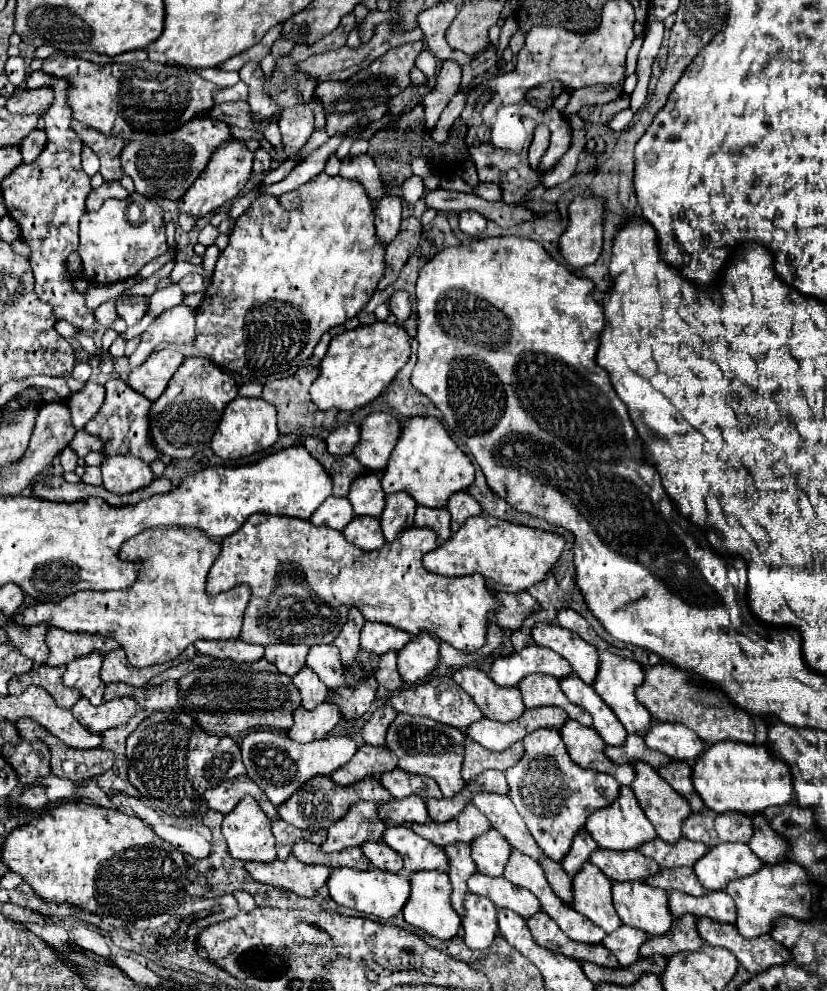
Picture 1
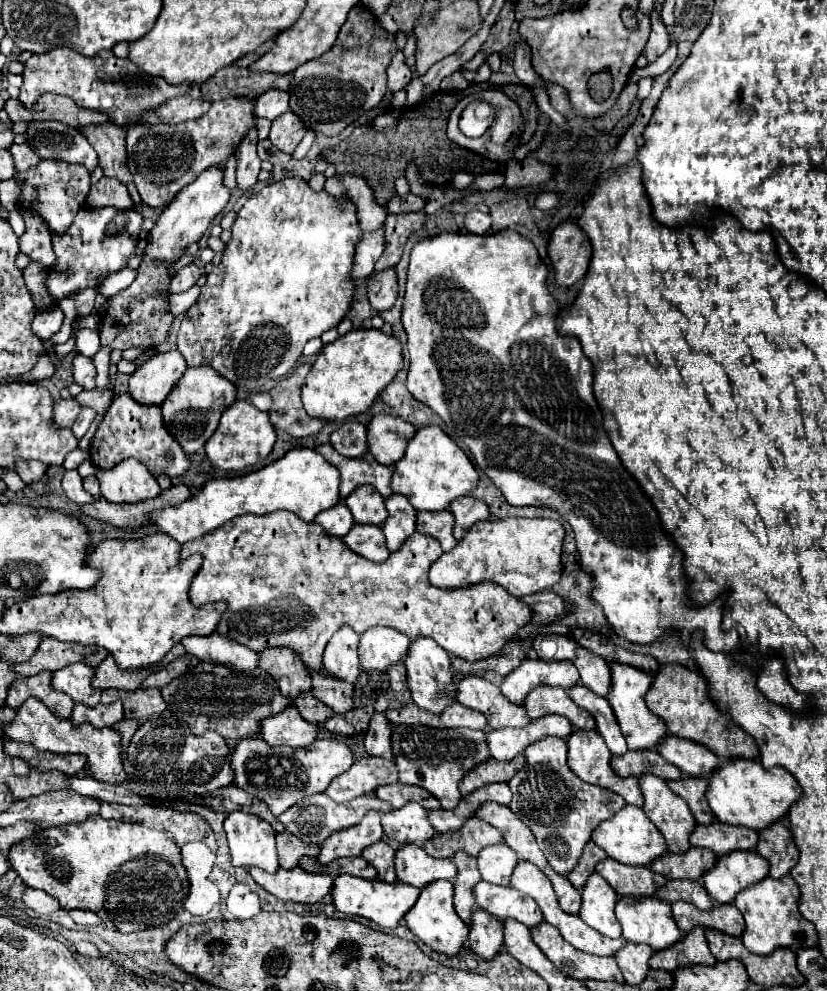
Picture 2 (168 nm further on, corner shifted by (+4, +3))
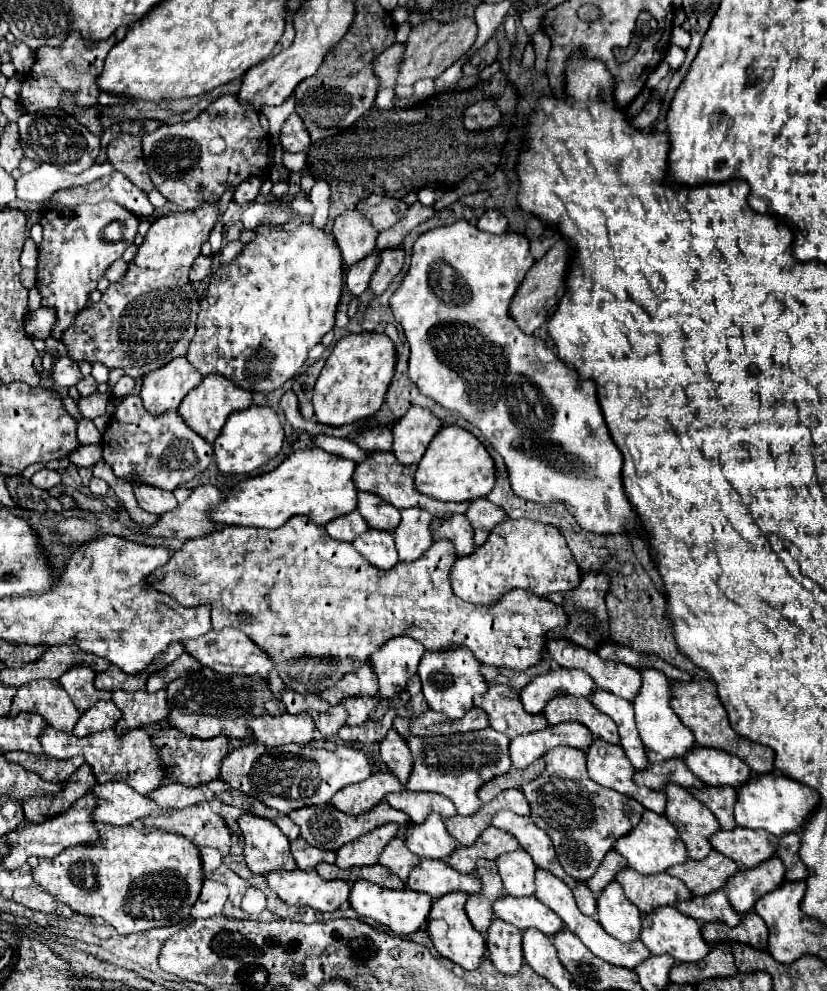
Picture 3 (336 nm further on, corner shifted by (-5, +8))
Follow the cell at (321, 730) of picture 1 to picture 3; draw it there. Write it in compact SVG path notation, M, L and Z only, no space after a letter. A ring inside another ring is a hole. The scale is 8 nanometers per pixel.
M280 714L280 716L258 716L250 720L254 740L264 746L280 744L308 744L314 738L314 722L310 714Z

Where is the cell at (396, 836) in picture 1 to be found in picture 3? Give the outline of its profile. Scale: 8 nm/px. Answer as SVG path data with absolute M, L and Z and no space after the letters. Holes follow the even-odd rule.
M422 858L420 864L410 872L406 886L416 892L426 892L432 898L440 898L454 890L462 890L466 894L480 892L480 880L476 874L456 872L444 860L426 858Z

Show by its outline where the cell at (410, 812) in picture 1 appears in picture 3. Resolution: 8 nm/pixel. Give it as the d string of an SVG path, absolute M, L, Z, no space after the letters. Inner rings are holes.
M428 814L422 824L408 826L404 840L406 846L420 858L436 860L444 860L458 846L458 842L444 828L440 814Z

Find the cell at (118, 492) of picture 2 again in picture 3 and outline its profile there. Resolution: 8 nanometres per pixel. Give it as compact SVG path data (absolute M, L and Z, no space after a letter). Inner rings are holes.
M130 482L132 484L132 490L134 490L134 496L136 496L136 502L142 510L146 512L152 512L152 514L164 514L172 508L178 506L176 498L172 492L168 490L160 490L156 486L148 486L146 482Z

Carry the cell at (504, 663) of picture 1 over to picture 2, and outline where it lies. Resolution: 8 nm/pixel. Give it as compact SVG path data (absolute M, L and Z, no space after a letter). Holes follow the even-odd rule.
M525 659L503 683L503 695L517 705L523 705L527 695L539 685L553 685L569 689L579 681L579 671L573 663L545 663L541 659Z

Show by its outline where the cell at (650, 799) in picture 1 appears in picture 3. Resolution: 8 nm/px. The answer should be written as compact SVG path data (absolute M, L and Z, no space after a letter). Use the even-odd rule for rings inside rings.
M668 784L664 786L664 794L664 816L676 826L682 842L686 844L688 858L704 858L712 850L708 838L720 830L720 826L716 826L716 818L712 818L712 812L702 802L696 802L696 798L692 798L692 794L682 786Z

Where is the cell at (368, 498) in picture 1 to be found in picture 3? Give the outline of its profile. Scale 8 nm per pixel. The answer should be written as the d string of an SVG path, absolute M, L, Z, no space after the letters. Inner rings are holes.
M358 492L358 512L376 530L392 532L400 524L400 510L372 492Z

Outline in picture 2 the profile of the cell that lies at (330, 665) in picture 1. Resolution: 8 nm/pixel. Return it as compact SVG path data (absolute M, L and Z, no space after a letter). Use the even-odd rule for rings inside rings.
M323 673L311 675L313 679L313 697L327 703L335 715L345 715L353 709L353 685L341 683L337 679L331 679Z

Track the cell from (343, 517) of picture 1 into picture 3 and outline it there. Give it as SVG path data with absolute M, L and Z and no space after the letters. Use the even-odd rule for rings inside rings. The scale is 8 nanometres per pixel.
M354 510L352 514L344 514L340 518L334 518L326 526L326 532L330 534L330 538L344 540L344 542L354 542L354 538L358 538L364 530L368 530L368 524L358 510Z

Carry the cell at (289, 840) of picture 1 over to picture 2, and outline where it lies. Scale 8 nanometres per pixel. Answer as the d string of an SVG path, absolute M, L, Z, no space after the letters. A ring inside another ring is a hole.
M283 831L277 835L277 851L279 851L279 865L283 869L295 869L299 865L301 857L317 857L319 847L307 845L289 831Z

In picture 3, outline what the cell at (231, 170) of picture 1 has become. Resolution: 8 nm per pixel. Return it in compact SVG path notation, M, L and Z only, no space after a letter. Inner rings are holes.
M204 200L202 204L198 210L188 212L172 222L152 222L142 246L138 248L136 258L128 266L128 274L124 276L124 280L110 284L100 302L90 304L88 308L84 308L82 314L78 314L76 322L64 334L68 354L76 362L102 362L108 368L124 368L128 376L138 378L188 352L188 344L196 332L198 316L198 294L188 280L188 270L200 256L200 248L208 240L208 234L218 220L218 202Z

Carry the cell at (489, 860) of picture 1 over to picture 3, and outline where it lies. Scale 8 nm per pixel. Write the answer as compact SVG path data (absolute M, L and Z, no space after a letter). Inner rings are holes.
M526 850L506 852L496 858L496 866L504 884L504 892L512 896L534 894L534 862Z

